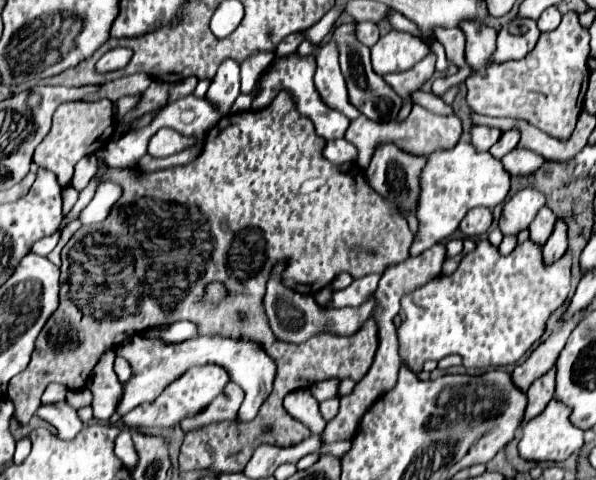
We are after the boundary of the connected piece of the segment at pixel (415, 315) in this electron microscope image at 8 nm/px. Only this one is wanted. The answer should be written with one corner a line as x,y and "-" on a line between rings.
487,238
479,240
475,250
465,254
459,262
459,268
451,274
439,274
431,278
425,286
407,292
401,298
401,308
405,310
405,322
399,326
399,354
413,372
421,372
421,364
425,360
439,362
449,354
459,354
463,358
465,368
495,368
515,364
535,340
545,332
549,316
565,304
571,286
571,254
569,250
553,264
543,262
541,246
525,240
517,244
517,248
501,256
499,248
495,248

